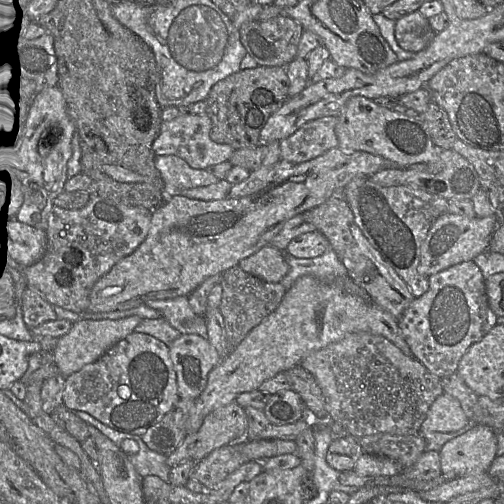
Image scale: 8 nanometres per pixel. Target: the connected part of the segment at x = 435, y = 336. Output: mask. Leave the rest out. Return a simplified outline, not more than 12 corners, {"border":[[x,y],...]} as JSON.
{"border":[[473,261],[428,277],[396,320],[442,379],[498,324]]}

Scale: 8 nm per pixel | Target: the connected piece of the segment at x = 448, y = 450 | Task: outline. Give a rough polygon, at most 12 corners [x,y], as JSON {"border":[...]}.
{"border":[[475,425],[438,452],[445,480],[487,473],[497,434]]}

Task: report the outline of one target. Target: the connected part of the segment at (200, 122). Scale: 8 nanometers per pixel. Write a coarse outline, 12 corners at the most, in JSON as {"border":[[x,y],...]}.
{"border":[[205,114],[162,121],[155,156],[193,169],[229,161],[234,149],[210,138]]}

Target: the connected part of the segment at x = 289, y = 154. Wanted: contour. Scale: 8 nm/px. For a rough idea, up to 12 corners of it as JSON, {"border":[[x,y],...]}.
{"border":[[338,117],[305,123],[280,141],[297,165],[337,148]]}

